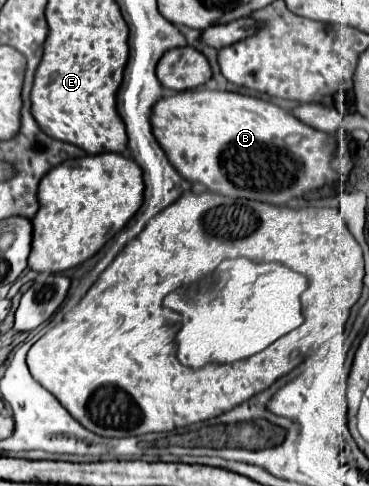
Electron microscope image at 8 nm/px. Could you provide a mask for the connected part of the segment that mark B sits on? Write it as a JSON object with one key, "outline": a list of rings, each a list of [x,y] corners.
{"outline":[[[201,87],[189,89],[157,101],[157,105],[153,107],[151,123],[153,133],[171,165],[187,181],[201,183],[211,193],[235,199],[263,201],[269,205],[285,205],[291,199],[299,199],[305,193],[335,181],[335,177],[339,177],[343,183],[349,179],[349,169],[347,173],[337,173],[333,165],[333,157],[339,151],[339,139],[335,135],[317,131],[301,123],[293,113],[281,109],[279,105],[257,97],[247,97],[229,91],[209,91]]]}

